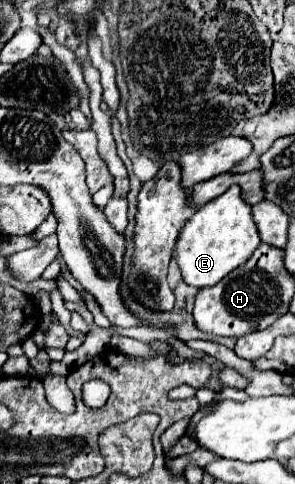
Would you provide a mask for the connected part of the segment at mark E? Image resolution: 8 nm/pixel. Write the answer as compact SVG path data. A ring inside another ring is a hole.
M231 185L229 191L205 203L181 229L173 259L181 269L183 281L193 287L211 287L235 267L243 265L259 247L259 231L253 221L253 209L241 197L241 187Z

